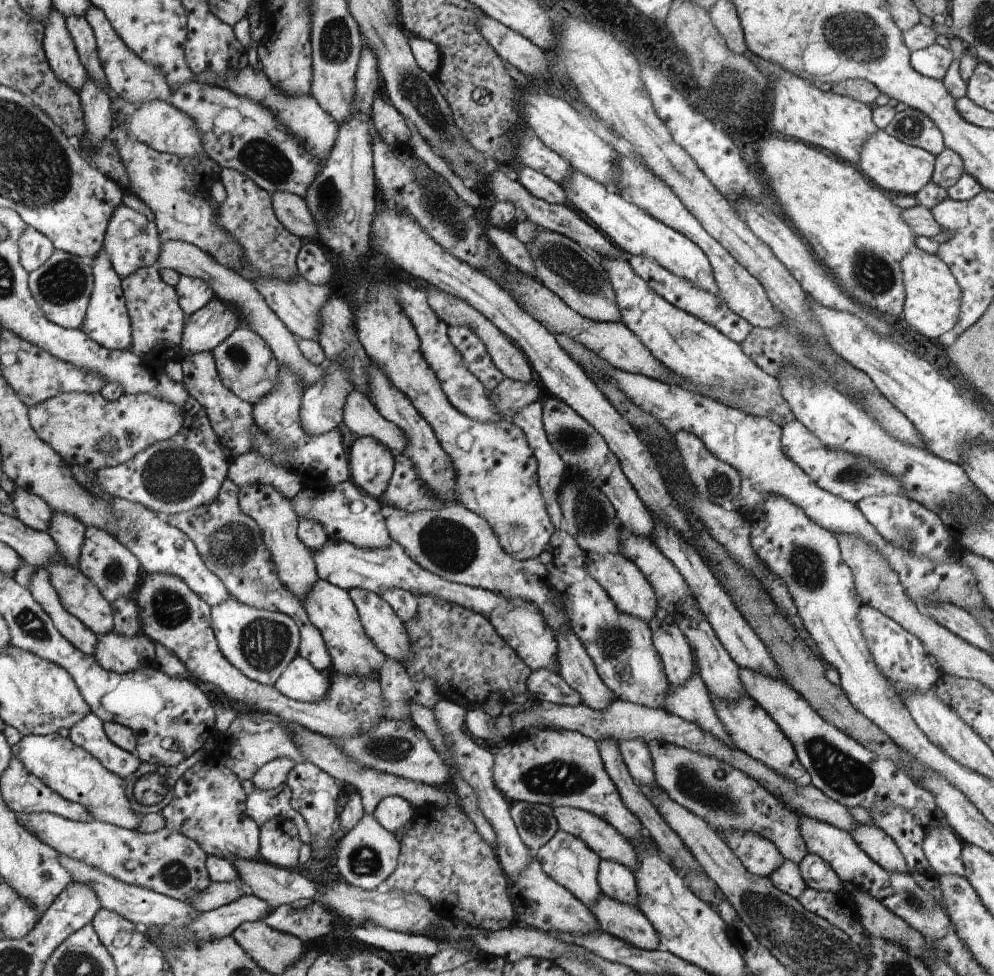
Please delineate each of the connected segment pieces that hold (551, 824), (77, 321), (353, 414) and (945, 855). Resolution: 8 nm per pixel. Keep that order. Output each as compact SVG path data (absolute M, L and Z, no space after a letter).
M517 801L510 808L512 821L524 845L537 852L559 830L552 807Z
M56 249L43 266L29 274L31 294L47 319L66 329L80 329L86 321L91 295L94 293L94 268L90 262Z
M356 389L350 392L343 412L343 422L354 436L374 438L395 454L404 453L406 434L383 418L367 395Z
M932 828L925 834L923 852L936 874L964 877L961 854L964 843L951 828Z

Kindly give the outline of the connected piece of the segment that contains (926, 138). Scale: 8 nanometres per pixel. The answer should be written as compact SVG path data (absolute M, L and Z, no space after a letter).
M906 107L904 112L898 112L885 132L905 144L922 148L934 156L945 150L940 128L920 110Z

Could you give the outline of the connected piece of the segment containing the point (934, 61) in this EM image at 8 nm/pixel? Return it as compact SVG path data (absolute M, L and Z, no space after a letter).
M940 44L912 51L910 56L910 65L914 70L938 81L944 80L953 61L953 52Z

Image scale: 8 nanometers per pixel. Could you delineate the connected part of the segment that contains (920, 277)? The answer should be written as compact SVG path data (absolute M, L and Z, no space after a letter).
M917 247L902 258L901 268L906 290L901 325L926 338L939 338L945 332L953 330L960 314L962 290L952 270L937 255Z

